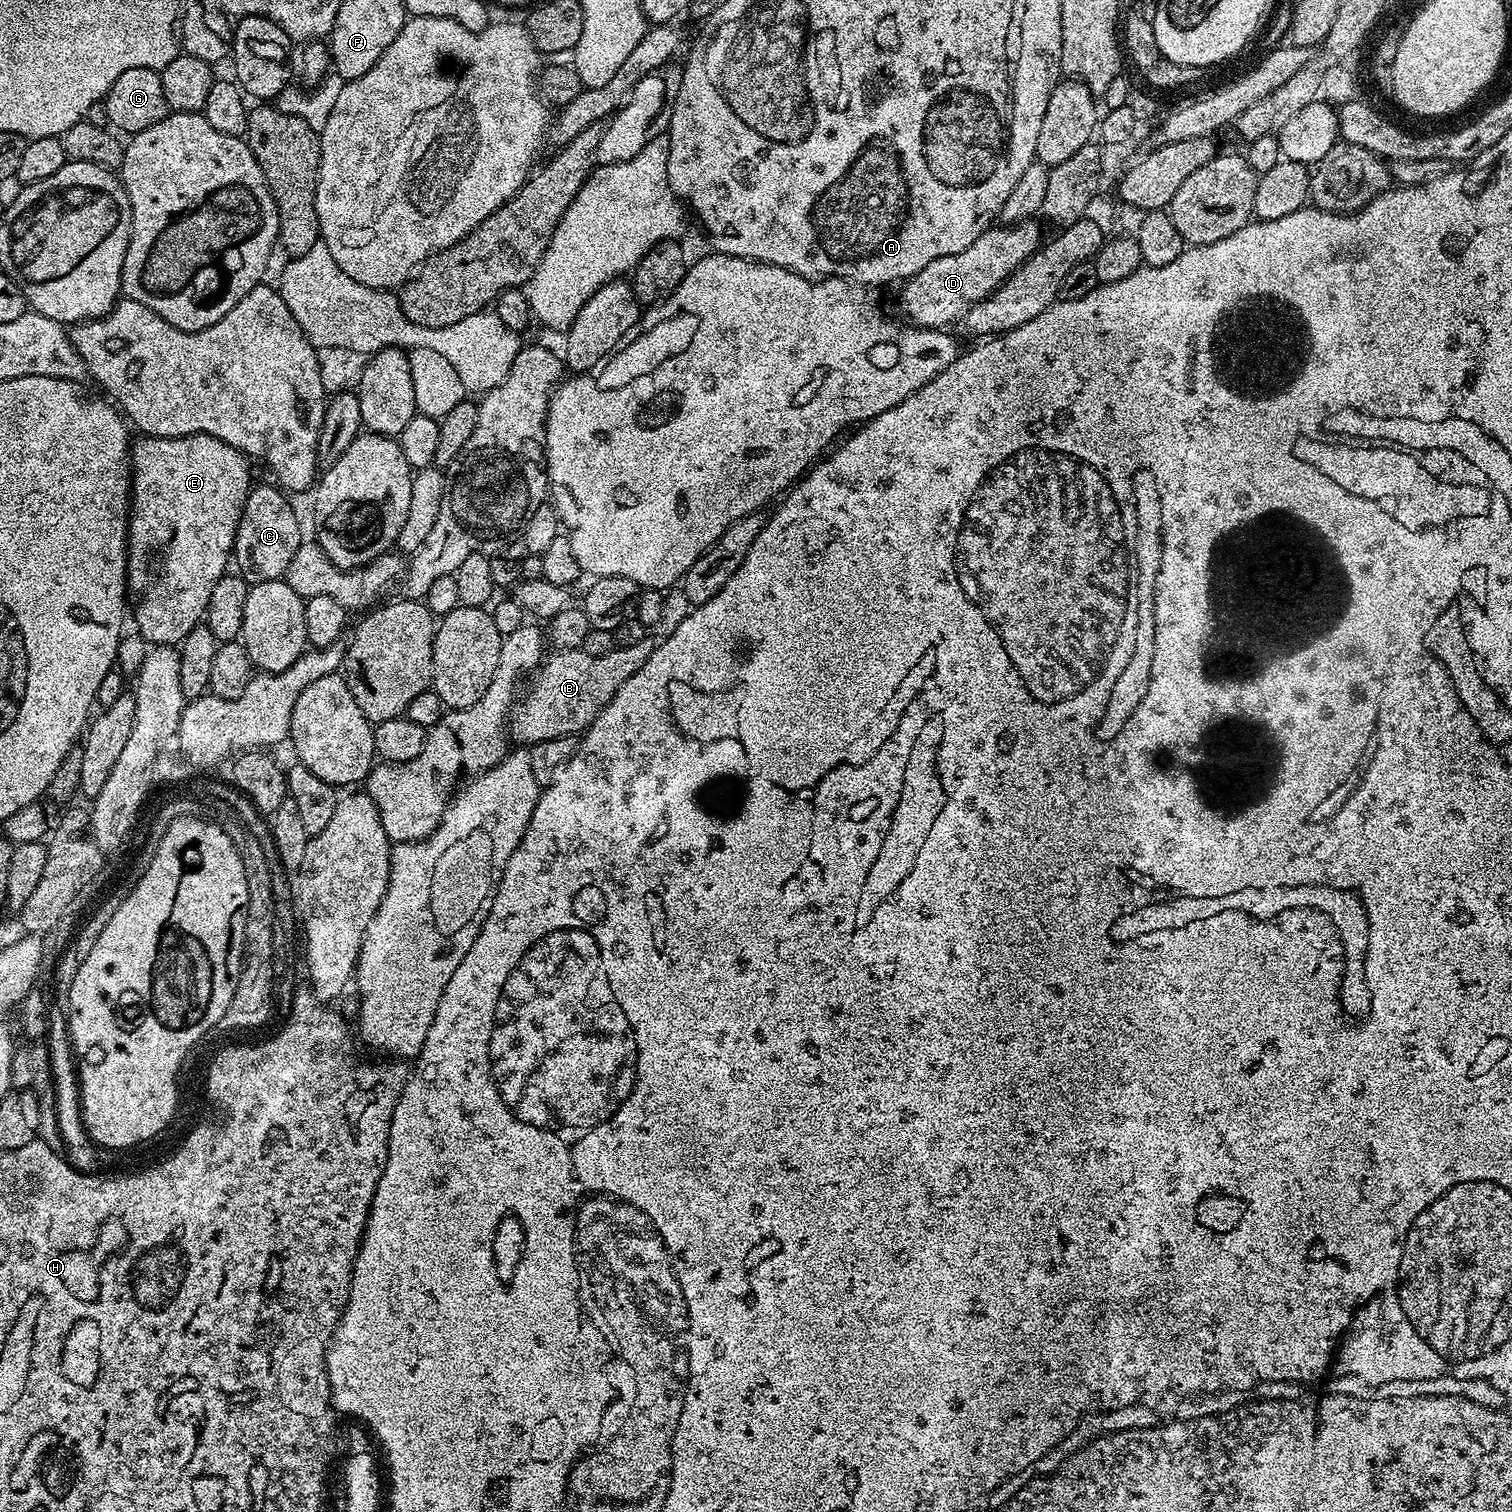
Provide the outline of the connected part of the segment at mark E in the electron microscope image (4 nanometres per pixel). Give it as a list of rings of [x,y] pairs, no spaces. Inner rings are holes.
[[[144,436],[140,441],[133,443],[130,448],[132,462],[132,494],[128,510],[128,596],[130,608],[136,611],[136,628],[149,641],[149,645],[167,644],[179,645],[180,641],[194,630],[196,624],[205,619],[210,594],[214,594],[214,586],[218,586],[218,578],[222,578],[230,568],[233,559],[232,547],[238,530],[238,522],[242,518],[242,510],[246,506],[249,488],[253,487],[254,479],[248,473],[249,457],[234,446],[222,442],[213,436]]]

